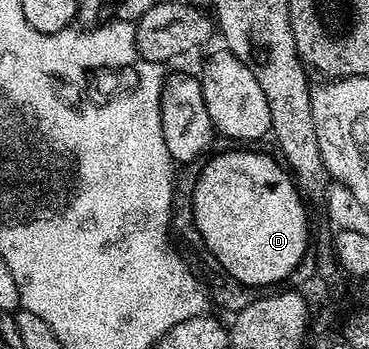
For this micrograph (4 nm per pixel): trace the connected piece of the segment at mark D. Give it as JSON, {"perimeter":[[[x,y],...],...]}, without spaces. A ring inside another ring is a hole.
{"perimeter":[[[224,151],[221,153],[221,155],[216,155],[213,157],[212,160],[209,161],[208,164],[205,165],[204,168],[200,171],[200,176],[196,179],[196,188],[192,191],[192,215],[194,218],[196,218],[196,227],[198,230],[200,230],[200,235],[202,238],[204,238],[204,243],[206,246],[208,246],[208,251],[210,254],[213,255],[214,258],[217,259],[218,262],[221,263],[222,266],[225,267],[226,270],[229,271],[230,274],[233,275],[234,278],[237,279],[240,283],[245,283],[248,287],[264,287],[260,289],[268,289],[271,287],[268,287],[271,285],[271,283],[280,283],[283,281],[284,278],[287,277],[288,274],[291,273],[292,270],[295,269],[296,266],[299,265],[300,262],[304,259],[304,254],[308,251],[308,215],[306,212],[304,212],[304,203],[305,200],[302,198],[301,192],[298,190],[297,184],[294,182],[293,176],[289,174],[287,170],[279,162],[278,164],[275,163],[274,160],[271,159],[268,155],[263,155],[260,151]]]}

